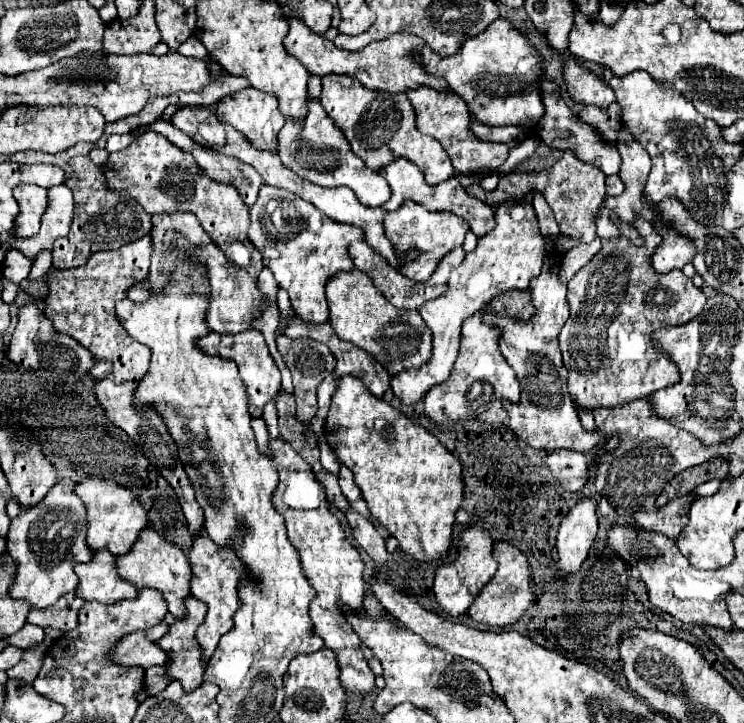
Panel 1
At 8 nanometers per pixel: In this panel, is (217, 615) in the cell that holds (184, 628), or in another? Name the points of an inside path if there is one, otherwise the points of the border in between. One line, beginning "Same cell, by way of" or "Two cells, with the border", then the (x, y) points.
Two cells, with the border (190, 594), (205, 603), (208, 609), (205, 620), (199, 625), (194, 636), (201, 650), (201, 661), (206, 663)

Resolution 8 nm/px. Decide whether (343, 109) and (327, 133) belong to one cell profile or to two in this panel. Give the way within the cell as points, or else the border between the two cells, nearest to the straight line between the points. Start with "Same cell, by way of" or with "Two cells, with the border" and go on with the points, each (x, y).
Two cells, with the border (320, 100), (327, 115), (345, 134), (353, 153), (356, 153), (363, 159), (373, 171), (383, 172)

